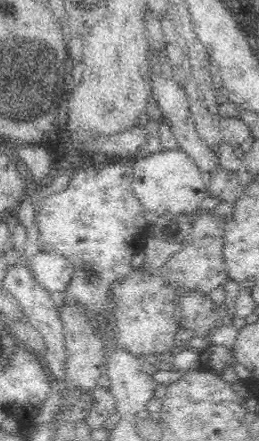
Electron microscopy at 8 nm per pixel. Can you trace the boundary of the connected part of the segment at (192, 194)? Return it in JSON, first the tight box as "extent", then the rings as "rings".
{"extent":[130,148,208,220],"rings":[[[171,148],[130,162],[134,174],[132,180],[134,197],[140,201],[144,212],[154,212],[160,216],[160,220],[176,215],[185,216],[192,210],[196,210],[200,202],[208,197],[206,178],[198,171],[190,156],[179,148]]]}

